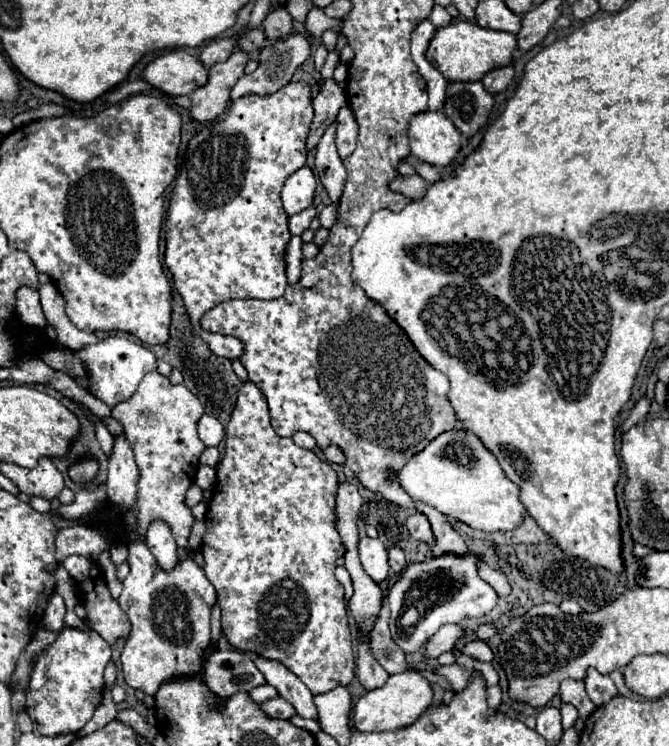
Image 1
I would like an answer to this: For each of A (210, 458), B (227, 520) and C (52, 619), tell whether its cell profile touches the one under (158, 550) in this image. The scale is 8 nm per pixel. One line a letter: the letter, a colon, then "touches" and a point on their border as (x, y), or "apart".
A: apart
B: apart
C: apart

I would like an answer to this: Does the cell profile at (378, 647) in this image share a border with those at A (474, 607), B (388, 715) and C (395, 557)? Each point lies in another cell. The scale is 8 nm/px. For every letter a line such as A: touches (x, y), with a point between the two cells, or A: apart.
A: touches (389, 629)
B: touches (405, 670)
C: apart

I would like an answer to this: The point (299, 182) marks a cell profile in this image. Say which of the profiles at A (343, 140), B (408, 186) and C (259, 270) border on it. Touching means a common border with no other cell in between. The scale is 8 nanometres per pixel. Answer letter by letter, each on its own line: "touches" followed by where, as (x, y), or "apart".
A: apart
B: apart
C: touches (281, 190)

